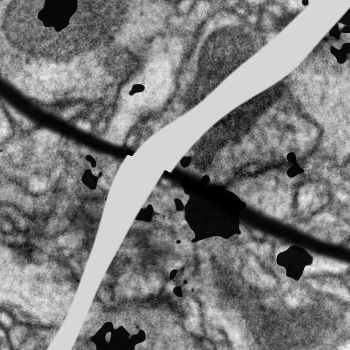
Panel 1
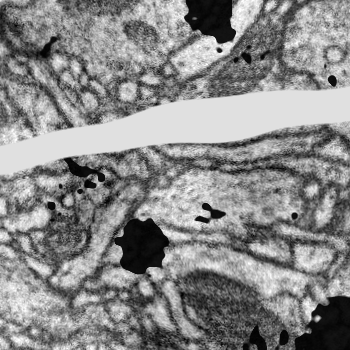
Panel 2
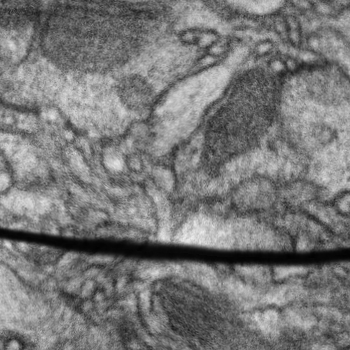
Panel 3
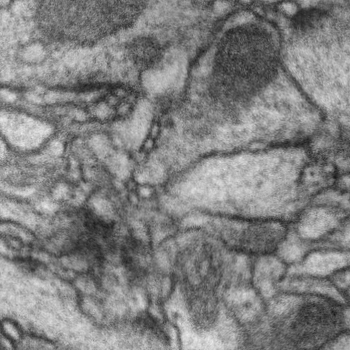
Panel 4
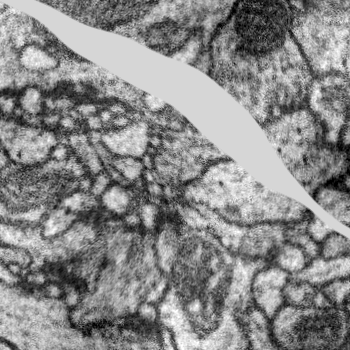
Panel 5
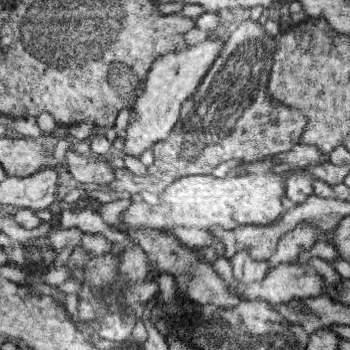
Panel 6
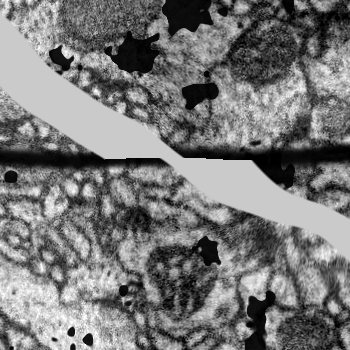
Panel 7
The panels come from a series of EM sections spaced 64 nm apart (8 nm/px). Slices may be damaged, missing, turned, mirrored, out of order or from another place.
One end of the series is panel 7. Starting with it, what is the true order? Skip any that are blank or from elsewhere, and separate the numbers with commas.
7, 5, 4, 1, 6, 3, 2

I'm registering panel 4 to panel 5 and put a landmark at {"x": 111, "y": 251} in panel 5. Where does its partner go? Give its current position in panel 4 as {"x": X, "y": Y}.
{"x": 106, "y": 253}

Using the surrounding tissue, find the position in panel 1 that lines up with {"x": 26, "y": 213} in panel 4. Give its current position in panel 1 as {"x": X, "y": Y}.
{"x": 24, "y": 196}

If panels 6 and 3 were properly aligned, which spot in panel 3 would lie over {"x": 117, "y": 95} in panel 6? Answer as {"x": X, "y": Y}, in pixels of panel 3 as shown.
{"x": 128, "y": 110}

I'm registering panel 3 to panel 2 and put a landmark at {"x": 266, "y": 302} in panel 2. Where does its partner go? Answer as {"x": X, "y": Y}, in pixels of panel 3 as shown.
{"x": 245, "y": 315}

